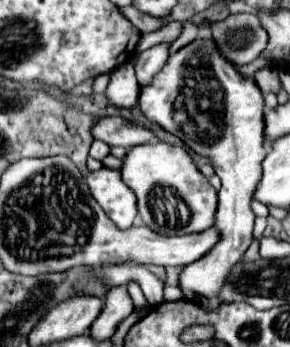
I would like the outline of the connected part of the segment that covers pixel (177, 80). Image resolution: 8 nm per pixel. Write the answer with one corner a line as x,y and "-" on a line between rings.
204,33
172,53
168,63
154,75
152,83
140,87
138,105
150,121
180,137
194,153
204,155
222,179
214,221
214,229
220,231
220,243
216,243
204,259
184,267
180,275
184,299
216,297
228,271
242,259
252,243
254,213
250,201
260,183
260,163
268,153
264,135
264,95
252,77
242,75
234,63
220,55
210,33

